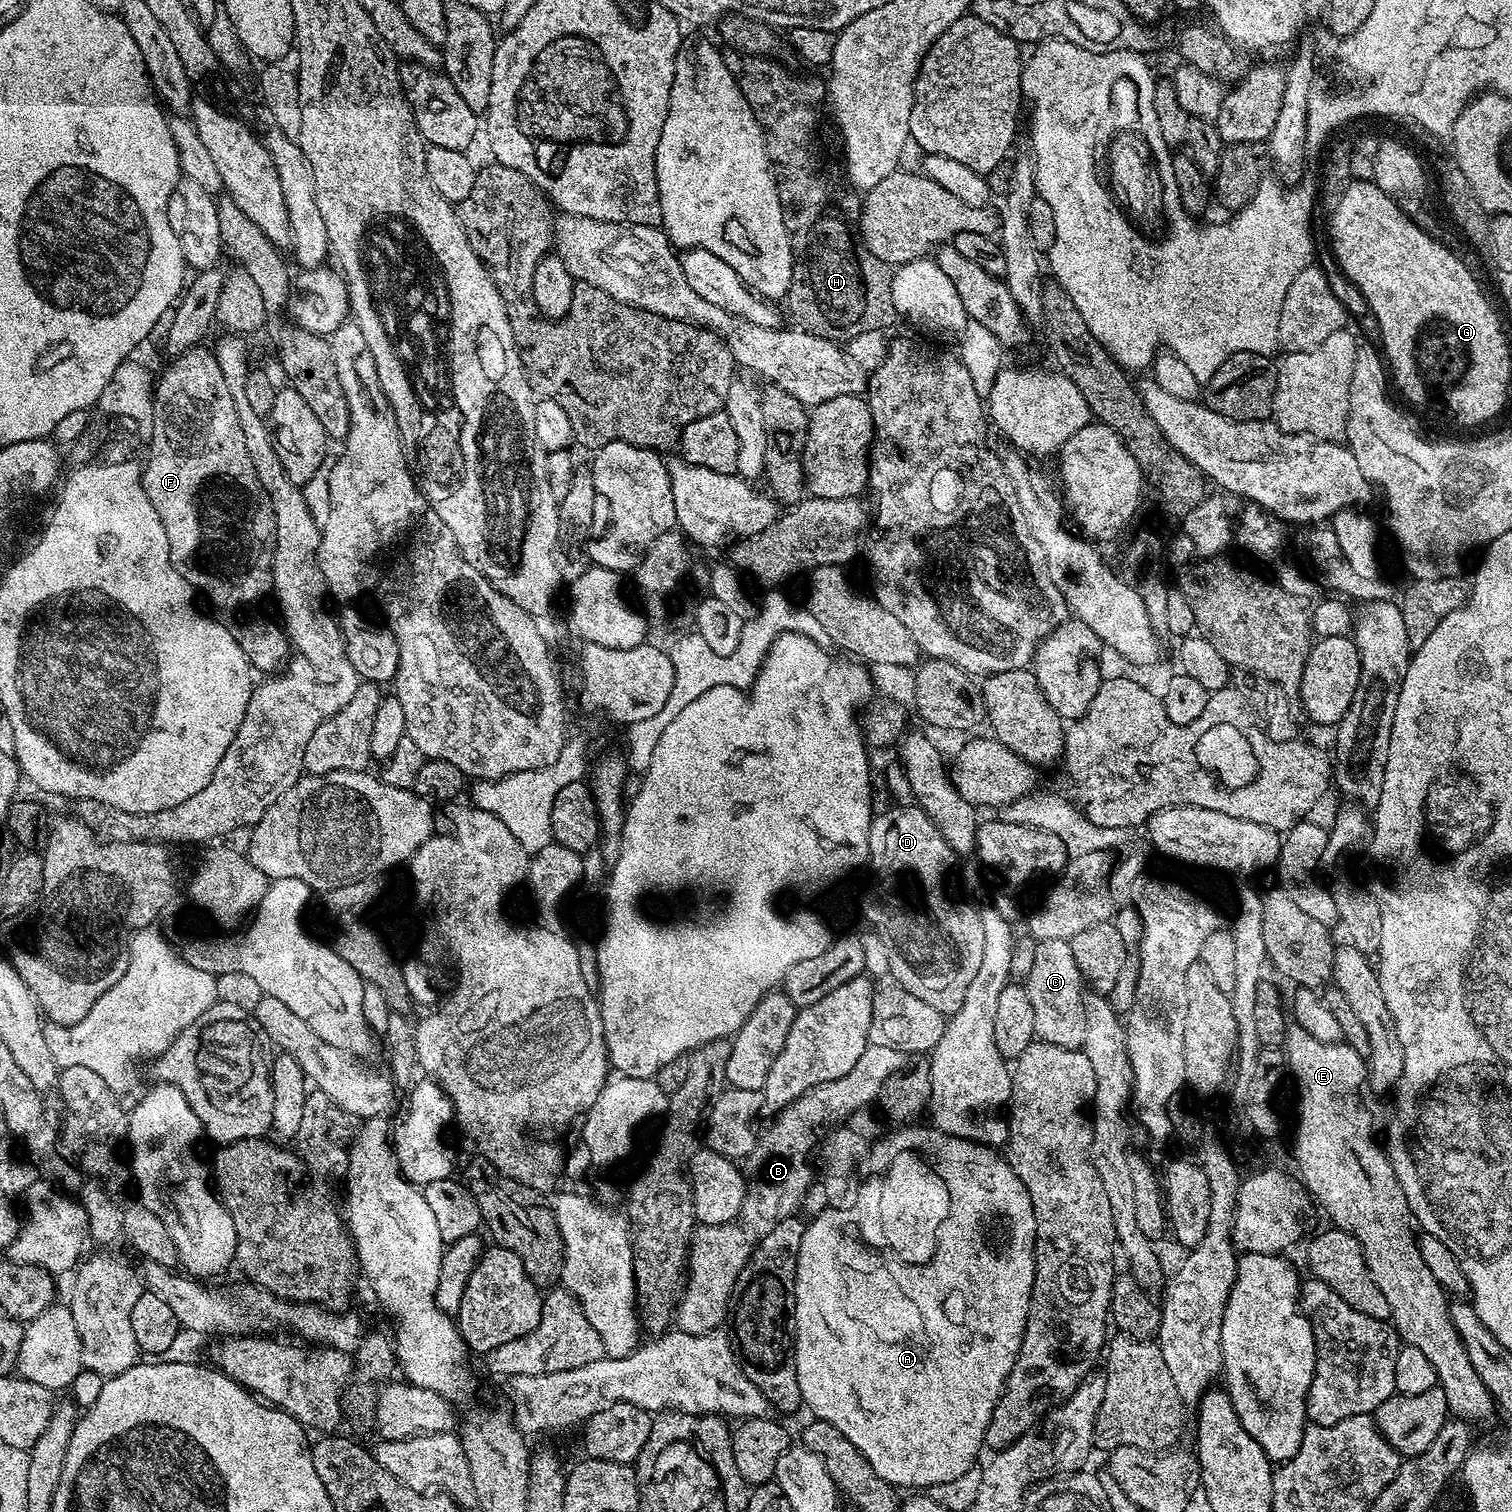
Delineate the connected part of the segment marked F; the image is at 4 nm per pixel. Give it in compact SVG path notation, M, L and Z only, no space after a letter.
M195 346L179 353L168 364L168 369L155 381L153 395L153 437L146 443L148 457L142 460L142 471L140 481L146 490L146 498L150 498L150 506L158 510L158 518L162 518L162 530L166 530L166 542L170 546L170 562L182 578L186 578L193 589L200 588L208 596L213 606L220 611L215 612L215 619L219 620L230 634L242 646L246 658L252 663L253 669L257 673L272 674L285 667L290 656L290 645L288 636L283 627L275 619L267 620L264 616L248 616L242 610L254 605L264 595L269 595L272 589L272 555L274 554L274 506L270 506L270 498L266 490L262 490L262 482L258 482L258 474L254 470L254 462L250 462L250 453L246 450L246 438L242 434L242 425L238 422L238 410L234 410L234 397L230 394L230 389L226 386L226 378L222 378L222 370L216 361L215 351L204 349L204 346Z

